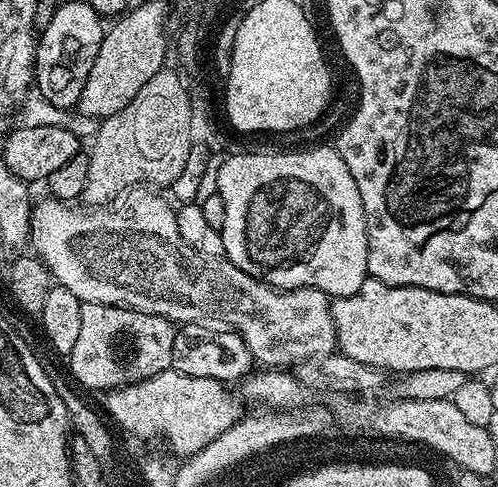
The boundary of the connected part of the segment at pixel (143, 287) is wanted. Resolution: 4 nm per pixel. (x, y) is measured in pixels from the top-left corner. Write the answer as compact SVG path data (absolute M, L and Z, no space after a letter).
M136 187L121 193L119 197L115 197L102 207L82 207L83 209L78 209L80 207L78 204L54 199L46 199L47 201L41 202L40 205L38 202L31 210L30 244L35 245L34 252L47 264L47 269L51 272L54 284L69 287L69 291L73 291L73 295L77 295L77 299L82 302L120 305L126 309L136 309L149 315L161 315L165 320L178 323L180 326L209 325L230 329L232 333L239 334L239 338L243 340L245 347L249 347L252 358L263 367L293 367L300 365L302 361L308 361L314 357L325 357L336 352L335 324L331 314L332 298L314 287L310 289L274 289L271 285L258 281L253 275L241 271L241 267L237 267L224 256L206 257L200 253L195 253L193 247L189 247L185 243L185 239L181 239L181 231L177 231L177 219L175 218L175 209L172 202L166 197L167 202L159 193L162 192L151 187Z

